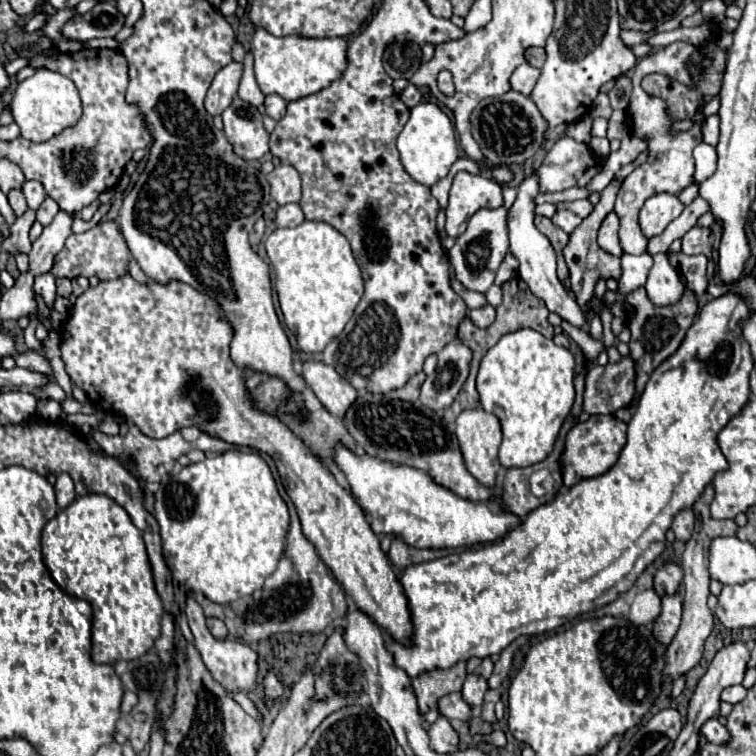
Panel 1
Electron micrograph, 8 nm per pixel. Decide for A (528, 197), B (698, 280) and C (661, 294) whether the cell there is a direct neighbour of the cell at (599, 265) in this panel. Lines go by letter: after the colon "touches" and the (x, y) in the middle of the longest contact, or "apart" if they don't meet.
A: touches (580, 306)
B: apart
C: apart

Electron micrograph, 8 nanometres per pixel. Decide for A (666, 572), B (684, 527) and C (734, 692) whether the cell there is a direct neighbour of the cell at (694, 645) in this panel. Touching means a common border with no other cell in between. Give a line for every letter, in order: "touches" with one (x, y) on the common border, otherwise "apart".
A: touches (683, 576)
B: touches (694, 524)
C: apart

